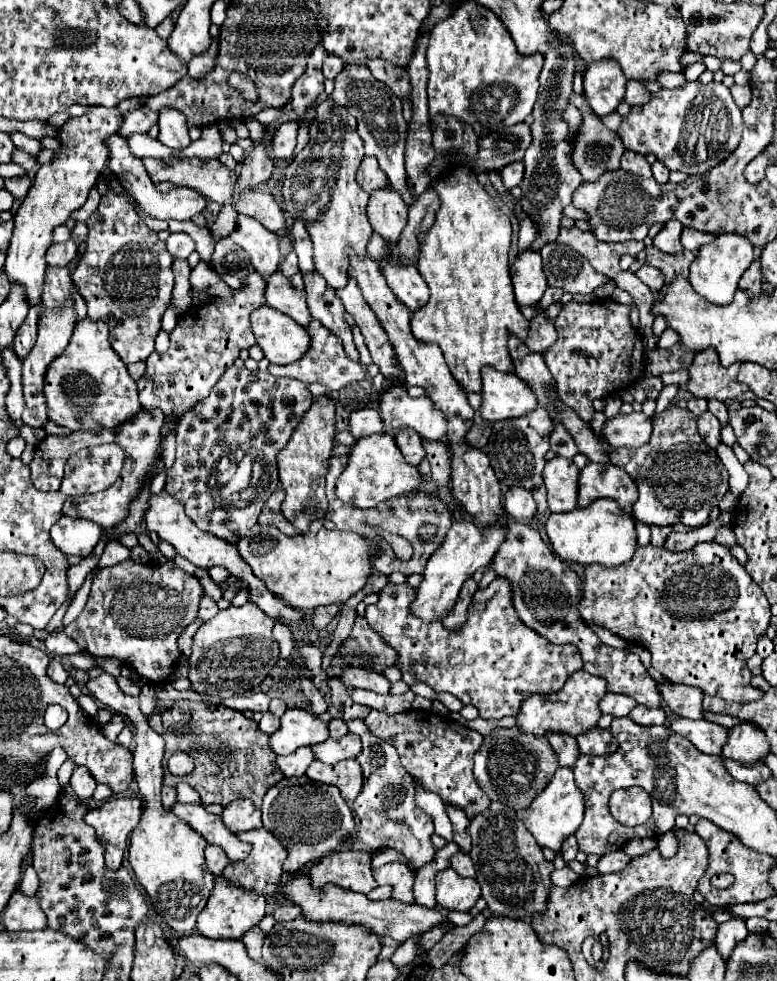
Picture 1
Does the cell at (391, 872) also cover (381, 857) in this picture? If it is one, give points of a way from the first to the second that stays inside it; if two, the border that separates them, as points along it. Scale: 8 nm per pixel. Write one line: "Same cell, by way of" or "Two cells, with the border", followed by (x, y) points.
Two cells, with the border (373, 870), (378, 869), (378, 867), (382, 867), (382, 865), (386, 865), (386, 863), (403, 862), (413, 871)

